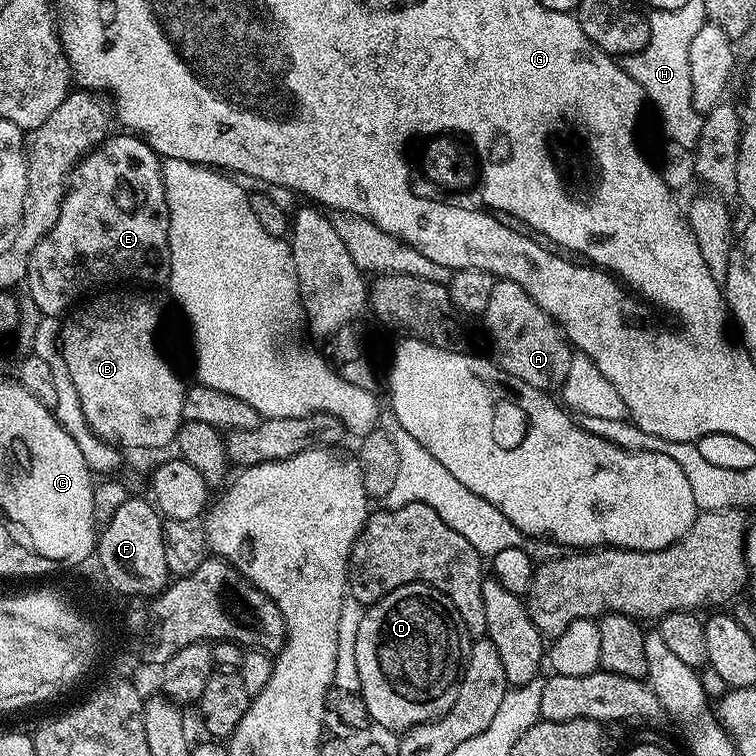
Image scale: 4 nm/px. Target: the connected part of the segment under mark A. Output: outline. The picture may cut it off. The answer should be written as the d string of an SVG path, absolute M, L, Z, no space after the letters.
M497 279L494 290L490 293L490 302L486 302L486 310L482 313L484 328L488 331L488 340L492 343L491 359L506 374L514 378L522 378L530 386L551 393L560 390L566 382L574 349L568 343L560 325L518 286L518 282Z

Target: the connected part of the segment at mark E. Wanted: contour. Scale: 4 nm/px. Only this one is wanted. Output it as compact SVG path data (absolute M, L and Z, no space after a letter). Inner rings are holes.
M135 134L116 135L109 135L72 169L58 222L54 222L50 234L46 234L30 254L26 289L40 316L63 317L83 292L99 284L128 284L133 280L136 284L167 285L170 274L168 203L164 197L161 157Z

